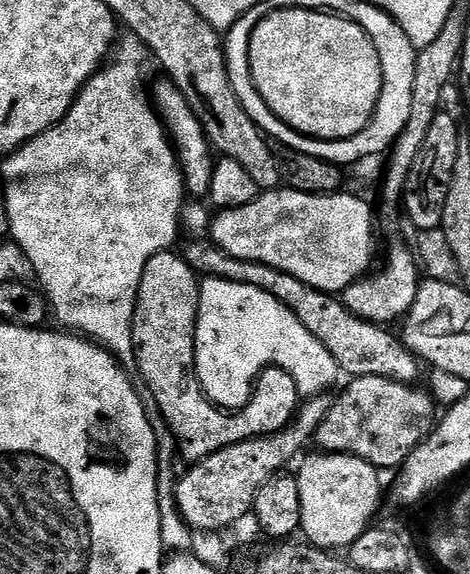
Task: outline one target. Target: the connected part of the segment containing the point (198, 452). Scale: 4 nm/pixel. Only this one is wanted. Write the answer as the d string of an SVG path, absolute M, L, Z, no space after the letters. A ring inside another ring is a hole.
M162 250L149 260L149 264L145 264L133 316L137 374L143 377L152 400L159 405L159 410L163 413L162 421L173 432L178 453L187 464L200 462L229 444L237 444L250 438L261 438L264 434L275 434L278 430L285 429L301 405L301 395L297 384L293 384L293 376L289 376L289 372L285 372L280 366L269 366L259 375L251 391L251 398L240 410L221 410L207 399L199 378L195 375L195 321L199 318L200 285L200 275L192 270L184 257L171 250Z

